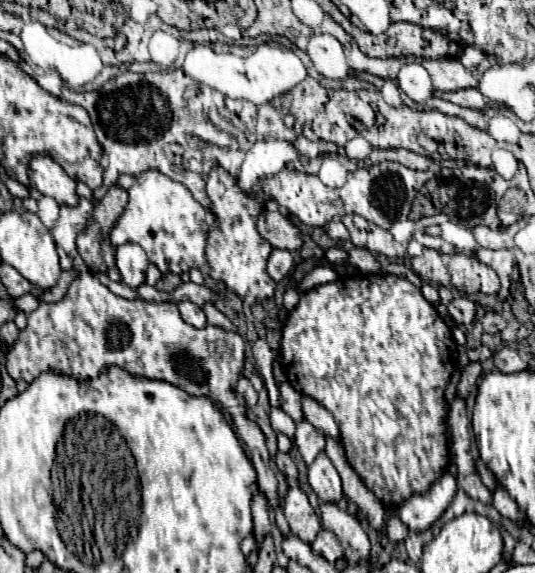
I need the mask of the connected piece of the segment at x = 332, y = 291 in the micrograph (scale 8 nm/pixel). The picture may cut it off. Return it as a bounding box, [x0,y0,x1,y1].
[280,273,456,507]

